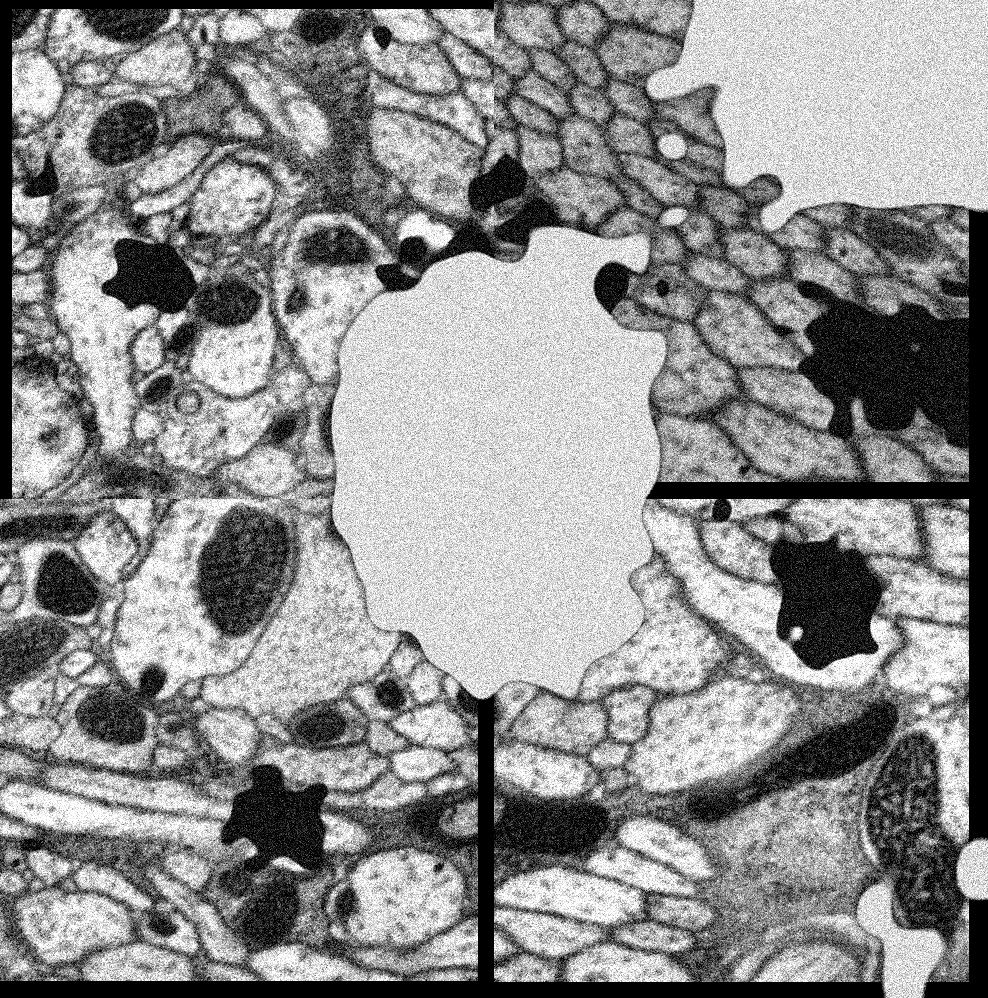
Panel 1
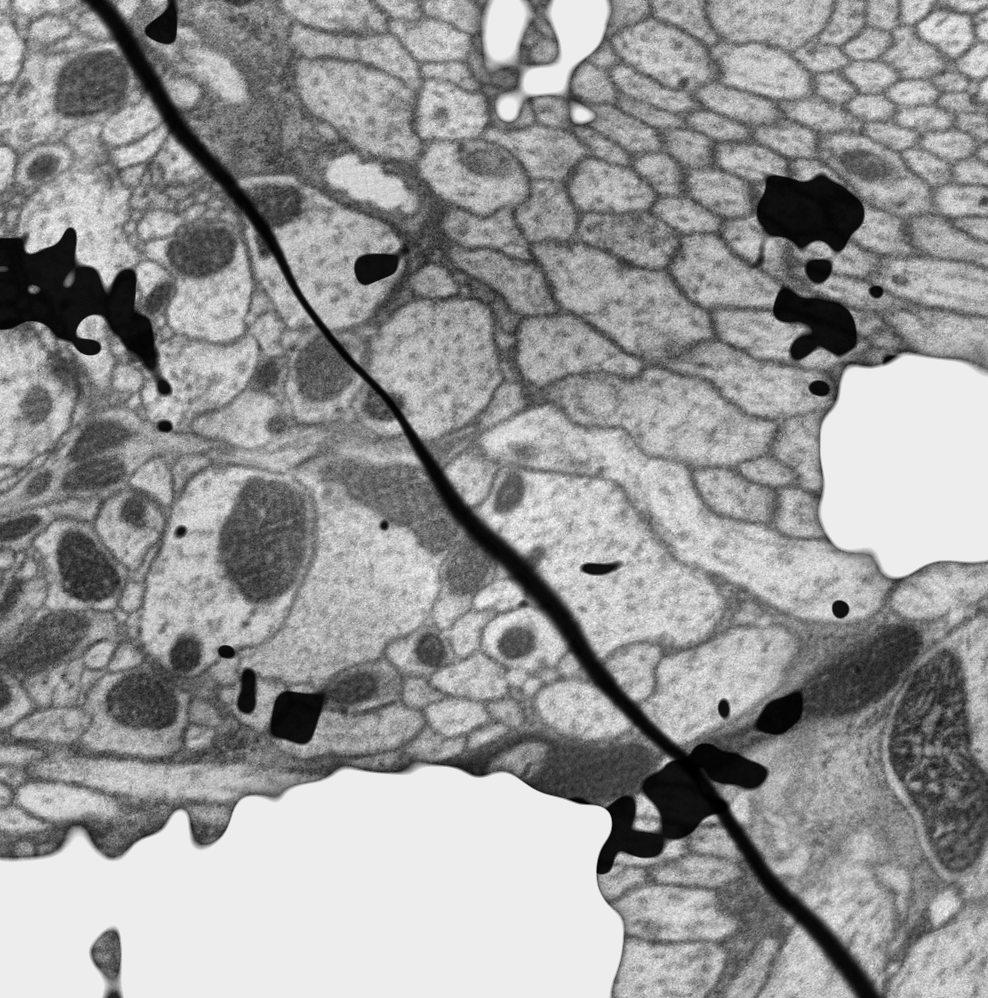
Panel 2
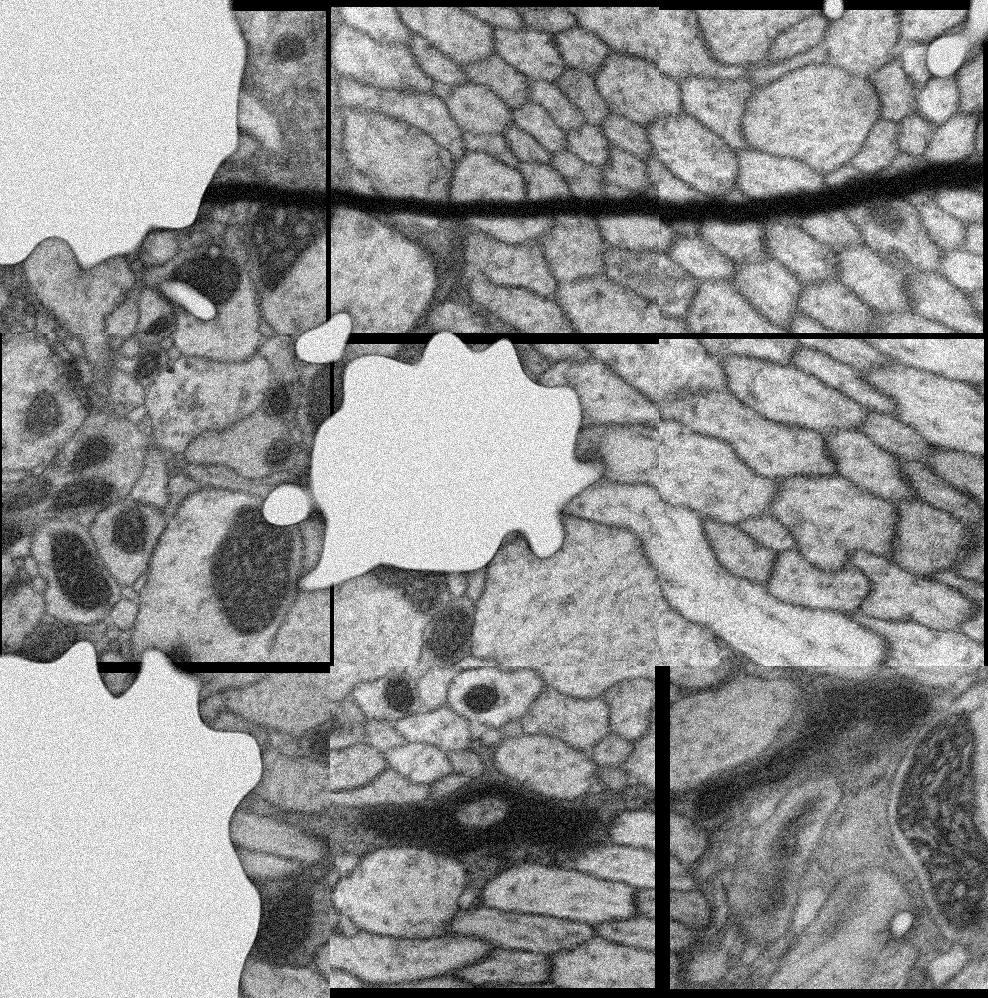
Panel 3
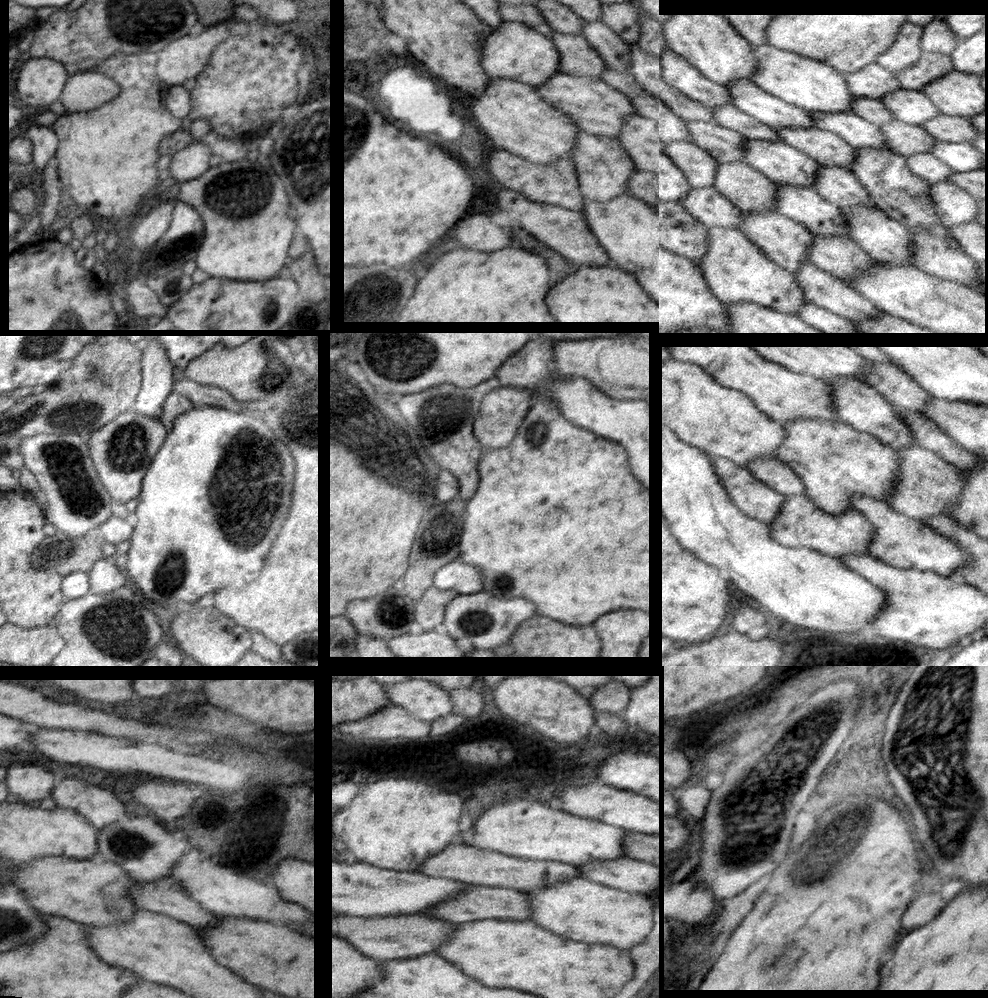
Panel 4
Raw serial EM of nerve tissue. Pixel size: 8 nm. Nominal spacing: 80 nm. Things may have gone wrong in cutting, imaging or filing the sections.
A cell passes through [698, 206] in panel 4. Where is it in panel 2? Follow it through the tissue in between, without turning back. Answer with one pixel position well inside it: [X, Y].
[685, 216]

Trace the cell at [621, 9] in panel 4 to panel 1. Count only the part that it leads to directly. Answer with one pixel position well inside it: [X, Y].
[588, 102]

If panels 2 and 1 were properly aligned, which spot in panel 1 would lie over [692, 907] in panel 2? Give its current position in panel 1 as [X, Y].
[635, 968]

